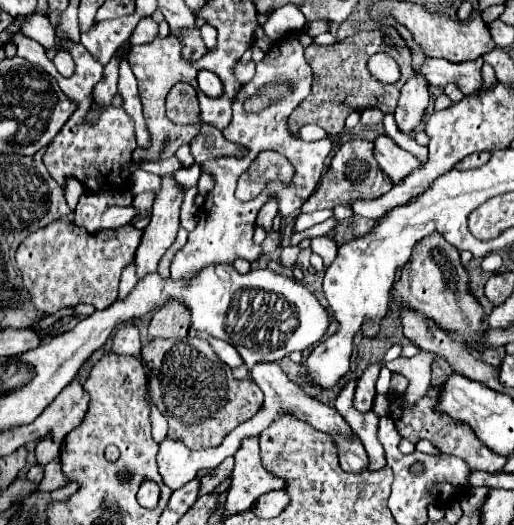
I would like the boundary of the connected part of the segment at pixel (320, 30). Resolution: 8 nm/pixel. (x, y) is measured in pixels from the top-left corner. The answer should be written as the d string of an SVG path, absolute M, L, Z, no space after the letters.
M314 21L311 23L308 23L305 27L305 33L310 35L311 37L316 37L320 34L323 34L325 32L328 32L330 28L330 22L329 21Z

